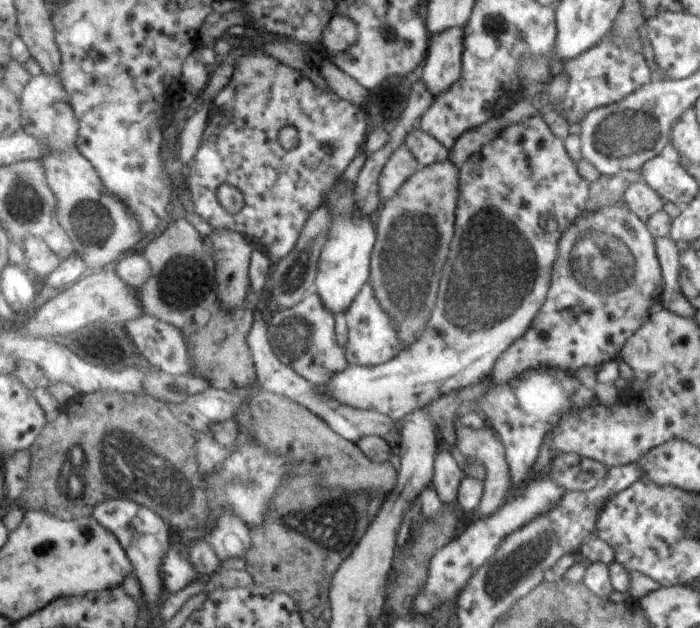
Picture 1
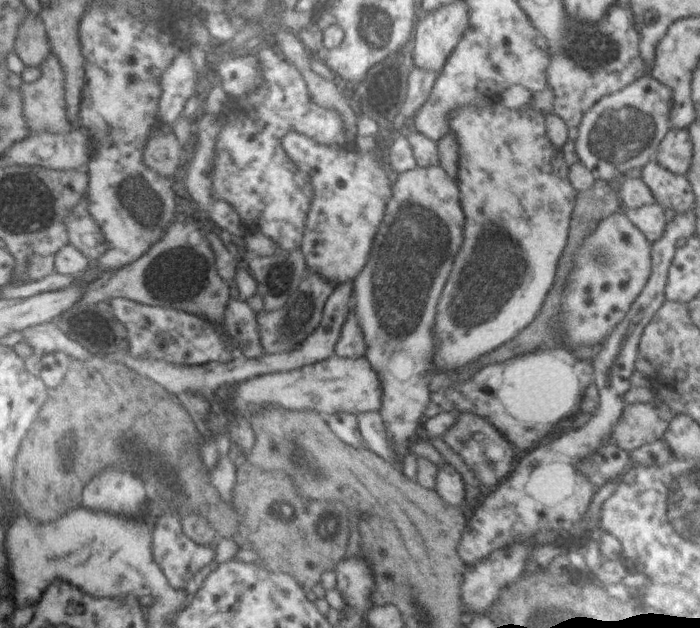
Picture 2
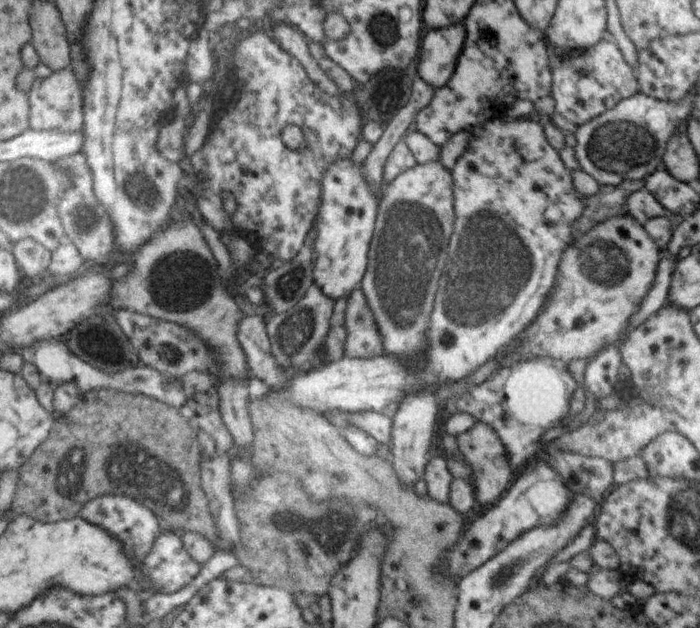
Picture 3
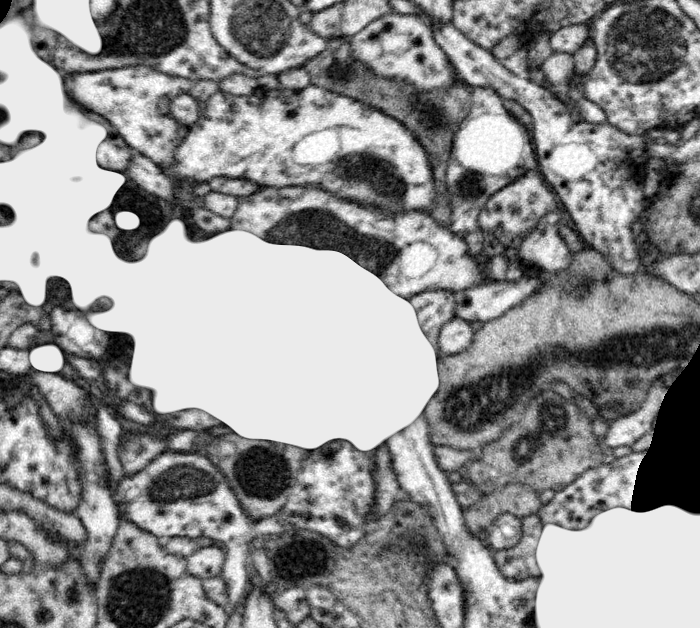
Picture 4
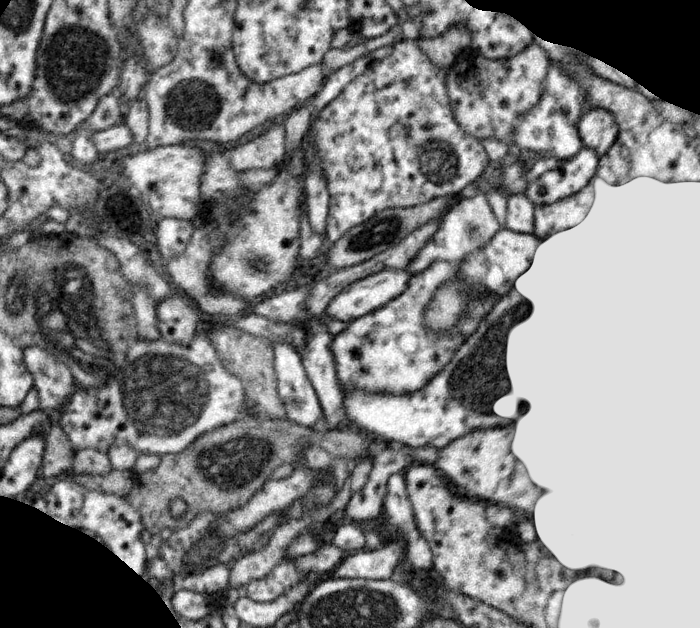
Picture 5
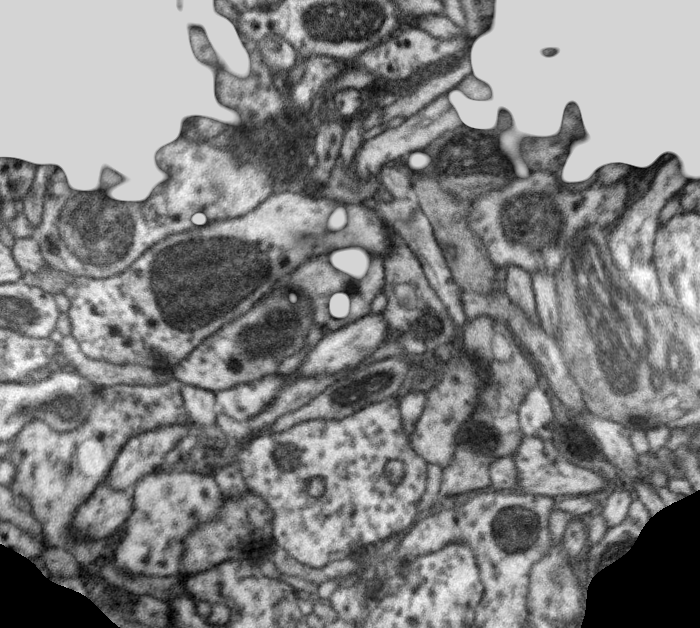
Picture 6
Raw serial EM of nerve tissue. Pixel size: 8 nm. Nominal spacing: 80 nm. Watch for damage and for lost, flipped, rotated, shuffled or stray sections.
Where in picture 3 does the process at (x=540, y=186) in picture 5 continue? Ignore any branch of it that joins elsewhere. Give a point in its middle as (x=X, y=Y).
(x=442, y=48)

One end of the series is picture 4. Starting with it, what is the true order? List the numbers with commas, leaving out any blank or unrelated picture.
4, 2, 3, 1, 6, 5

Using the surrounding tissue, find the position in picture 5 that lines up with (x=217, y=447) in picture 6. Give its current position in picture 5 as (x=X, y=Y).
(x=503, y=171)

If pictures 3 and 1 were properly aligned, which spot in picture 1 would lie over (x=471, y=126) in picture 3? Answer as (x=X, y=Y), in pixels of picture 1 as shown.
(x=473, y=123)

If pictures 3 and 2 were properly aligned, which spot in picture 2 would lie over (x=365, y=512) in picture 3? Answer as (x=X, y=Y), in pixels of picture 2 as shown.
(x=363, y=501)

